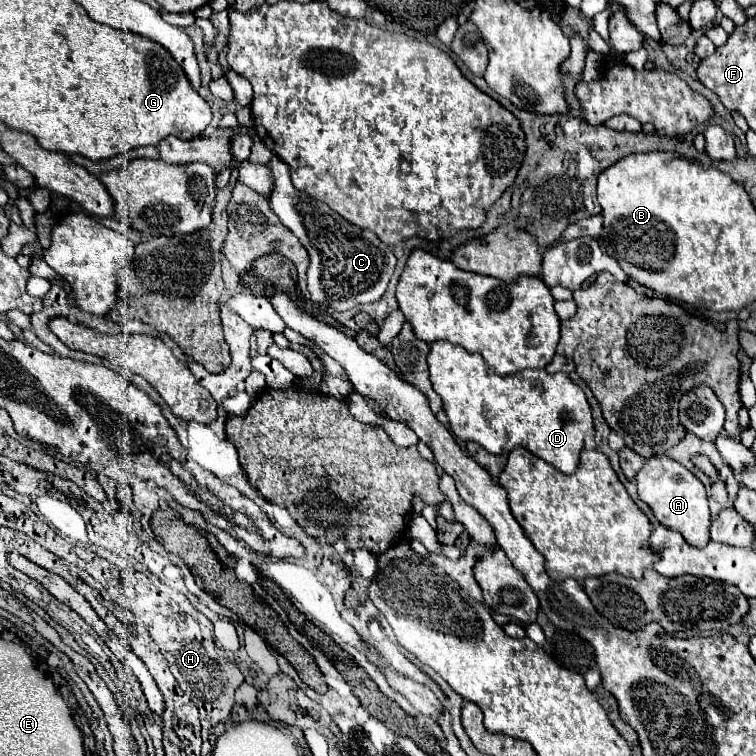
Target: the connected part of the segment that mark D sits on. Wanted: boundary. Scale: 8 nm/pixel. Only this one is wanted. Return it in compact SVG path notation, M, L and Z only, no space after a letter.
M448 341L432 343L426 361L430 369L430 381L436 393L442 397L442 407L448 415L450 429L458 439L474 441L494 455L506 455L514 447L524 447L566 475L576 471L580 451L584 449L584 437L594 435L594 427L586 395L576 383L572 383L568 375L564 373L550 375L544 369L520 371L512 375L496 375L484 363L480 353L468 353L466 349L452 345Z

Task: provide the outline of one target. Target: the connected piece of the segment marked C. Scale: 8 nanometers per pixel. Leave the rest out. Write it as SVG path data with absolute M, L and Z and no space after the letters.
M276 155L268 165L272 167L272 175L276 179L270 195L270 207L308 251L310 265L306 271L306 281L310 299L318 305L330 307L332 311L348 311L358 305L378 301L384 295L396 267L392 247L382 243L372 231L364 231L348 223L338 213L334 219L332 209L326 203L296 191L290 181L290 167Z

